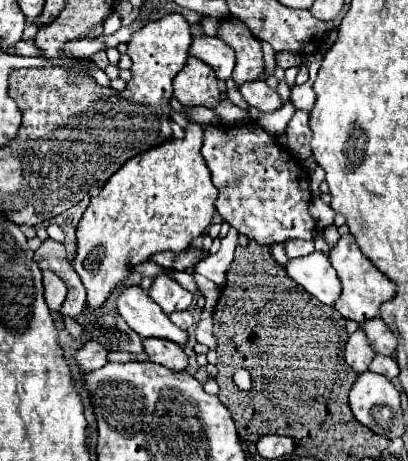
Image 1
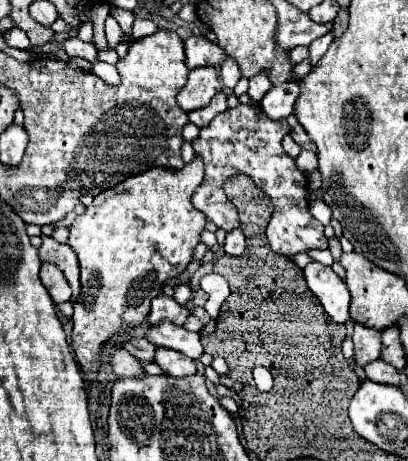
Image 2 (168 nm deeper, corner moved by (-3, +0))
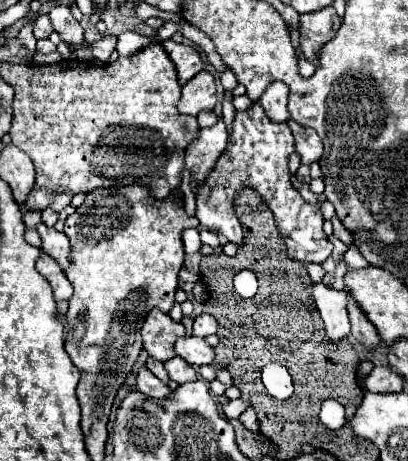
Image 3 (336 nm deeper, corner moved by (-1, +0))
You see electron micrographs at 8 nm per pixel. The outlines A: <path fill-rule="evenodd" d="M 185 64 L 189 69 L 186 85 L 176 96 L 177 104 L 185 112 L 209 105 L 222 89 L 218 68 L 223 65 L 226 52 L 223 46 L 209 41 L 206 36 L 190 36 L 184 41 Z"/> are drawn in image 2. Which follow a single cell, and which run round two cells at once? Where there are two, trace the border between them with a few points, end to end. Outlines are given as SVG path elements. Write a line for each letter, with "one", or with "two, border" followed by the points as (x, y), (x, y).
A: two, border (217, 68), (206, 65), (193, 67), (189, 70)

